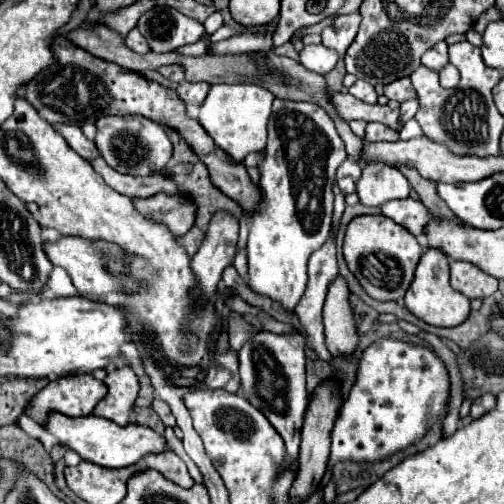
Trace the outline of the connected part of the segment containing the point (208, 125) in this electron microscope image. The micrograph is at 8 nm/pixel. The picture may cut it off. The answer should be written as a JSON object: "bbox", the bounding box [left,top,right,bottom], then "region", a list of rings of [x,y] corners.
{"bbox":[200,84,274,162],"region":[[[214,84],[200,106],[200,124],[234,162],[242,162],[250,152],[260,152],[266,146],[266,124],[272,114],[274,94],[260,84]]]}

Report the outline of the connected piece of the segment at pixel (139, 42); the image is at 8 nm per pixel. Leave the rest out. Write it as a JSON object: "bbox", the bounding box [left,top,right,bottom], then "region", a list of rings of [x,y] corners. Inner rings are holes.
{"bbox":[124,28,150,54],"region":[[[132,28],[132,30],[126,34],[124,42],[126,42],[126,46],[128,46],[130,50],[134,50],[136,54],[146,54],[146,52],[150,52],[150,46],[148,46],[146,38],[144,38],[136,28]]]}

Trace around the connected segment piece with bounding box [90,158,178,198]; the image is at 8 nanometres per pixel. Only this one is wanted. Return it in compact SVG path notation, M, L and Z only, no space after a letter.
M94 158L92 168L100 172L108 186L112 186L116 192L128 196L128 198L150 198L158 192L166 194L178 194L178 186L172 178L166 178L164 174L152 174L146 178L132 178L128 174L118 174L112 170L102 158Z

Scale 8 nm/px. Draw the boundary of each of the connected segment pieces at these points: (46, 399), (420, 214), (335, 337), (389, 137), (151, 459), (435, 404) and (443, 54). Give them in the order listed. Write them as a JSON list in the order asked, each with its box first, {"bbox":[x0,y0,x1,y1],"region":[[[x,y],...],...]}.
[{"bbox":[24,374,104,426],"region":[[[90,374],[62,376],[44,386],[32,398],[32,402],[28,402],[24,412],[42,426],[48,420],[48,412],[60,412],[72,418],[88,416],[104,396],[104,384],[100,380],[94,380]]]},{"bbox":[382,198,432,236],"region":[[[412,198],[392,200],[392,202],[382,204],[382,214],[386,218],[392,218],[406,230],[410,230],[414,236],[424,234],[424,228],[428,224],[428,220],[432,218],[430,212],[424,208],[424,204],[418,200],[412,200]]]},{"bbox":[322,274,358,358],"region":[[[340,274],[328,286],[322,322],[324,322],[326,348],[330,350],[330,354],[334,358],[338,356],[350,358],[356,352],[358,334],[356,334],[356,320],[350,306],[350,290]]]},{"bbox":[364,124,398,142],"region":[[[368,124],[366,126],[366,132],[364,132],[364,138],[368,142],[380,142],[380,140],[386,140],[386,142],[396,142],[398,140],[398,132],[390,130],[388,126],[382,126],[382,124]]]},{"bbox":[144,452,194,488],"region":[[[164,452],[164,454],[152,454],[152,456],[146,456],[144,458],[144,464],[152,470],[158,470],[164,478],[172,480],[174,484],[182,486],[182,488],[190,488],[194,484],[194,480],[190,478],[188,474],[188,468],[186,464],[172,452]]]},{"bbox":[320,338,450,488],"region":[[[394,338],[376,340],[364,350],[356,384],[344,402],[332,430],[332,454],[320,488],[330,481],[332,466],[340,460],[374,462],[418,442],[444,412],[450,396],[450,376],[444,362],[424,346]]]},{"bbox":[422,40,448,72],"region":[[[442,40],[442,42],[438,42],[436,46],[432,46],[432,50],[424,52],[422,64],[438,72],[444,64],[448,64],[448,44]]]}]

